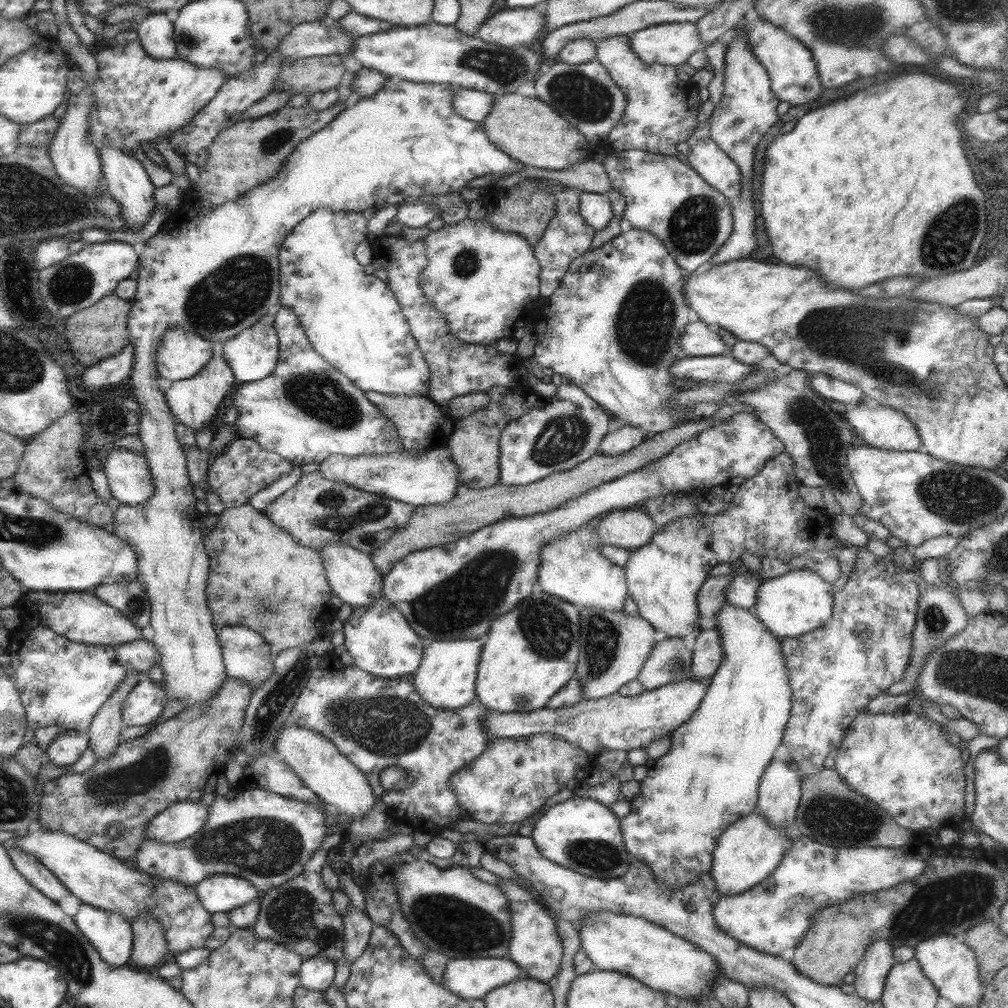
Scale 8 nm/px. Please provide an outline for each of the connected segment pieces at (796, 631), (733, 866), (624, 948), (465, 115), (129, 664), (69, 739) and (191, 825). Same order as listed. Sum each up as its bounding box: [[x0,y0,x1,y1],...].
[[752,569,835,640],[710,811,787,896],[578,911,722,999],[452,88,494,124],[115,639,160,678],[47,730,88,767],[145,801,209,843]]

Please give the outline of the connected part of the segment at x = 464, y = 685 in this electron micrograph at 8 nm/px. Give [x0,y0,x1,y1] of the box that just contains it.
[411,639,483,710]

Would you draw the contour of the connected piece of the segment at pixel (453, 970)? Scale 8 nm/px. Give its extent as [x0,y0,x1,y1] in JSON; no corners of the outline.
[443,957,521,1000]

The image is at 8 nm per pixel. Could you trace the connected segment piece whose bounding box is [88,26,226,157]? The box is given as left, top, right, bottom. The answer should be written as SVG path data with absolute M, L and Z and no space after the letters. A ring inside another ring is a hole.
M131 26L120 31L114 38L98 40L96 44L95 57L99 65L99 74L98 80L90 82L90 89L94 93L94 108L88 116L88 131L98 152L104 145L112 145L122 149L126 155L135 157L134 149L141 147L143 140L154 146L154 141L158 141L160 137L170 138L174 131L190 123L196 113L218 94L218 89L226 82L226 77L218 68L199 68L190 61L178 58L152 58L144 52L136 28L137 26Z

